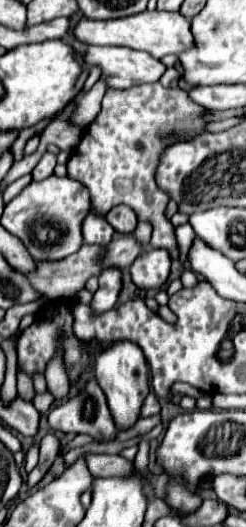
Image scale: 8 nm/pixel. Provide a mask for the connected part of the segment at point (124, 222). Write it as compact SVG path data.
M116 205L116 207L112 207L112 209L106 213L106 221L108 221L118 233L124 233L124 235L134 233L134 229L136 229L136 225L138 225L138 219L136 219L134 209L128 207L128 205Z

